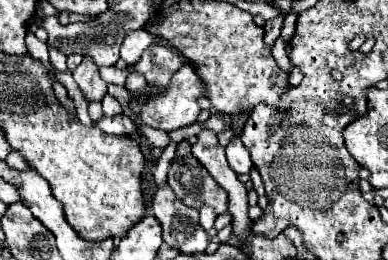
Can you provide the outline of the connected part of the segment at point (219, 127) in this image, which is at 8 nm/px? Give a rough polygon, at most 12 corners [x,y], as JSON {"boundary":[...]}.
{"boundary":[[213,114],[202,127],[219,133],[229,125],[222,116]]}

